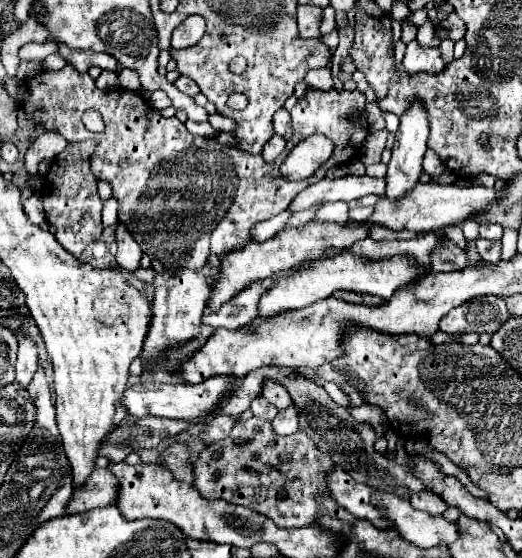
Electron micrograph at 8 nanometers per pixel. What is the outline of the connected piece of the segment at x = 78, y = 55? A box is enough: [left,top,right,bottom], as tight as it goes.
[58,44,118,72]

